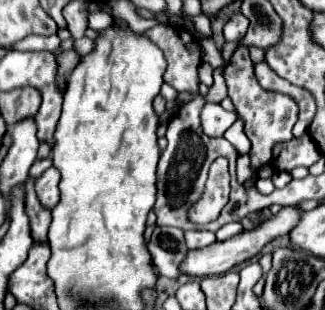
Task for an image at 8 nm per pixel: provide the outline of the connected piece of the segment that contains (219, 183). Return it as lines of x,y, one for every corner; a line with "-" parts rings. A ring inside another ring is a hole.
218,157
212,165
210,165
210,175
204,187
202,197
198,199
196,207
192,207
192,211
188,211
188,219
192,223
210,223
214,221
220,211
222,205
228,203
228,193
230,193
230,175
228,175
228,161
224,157

